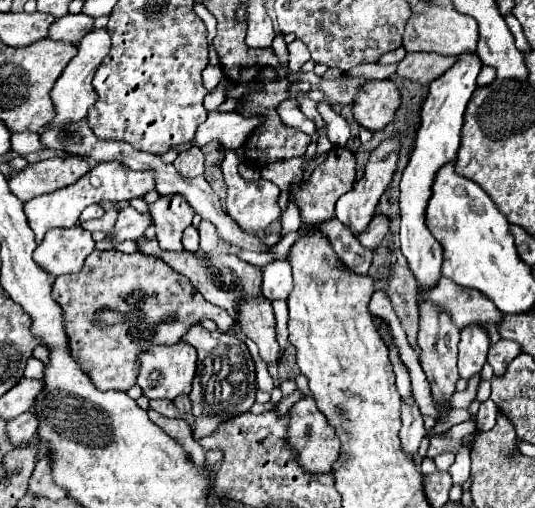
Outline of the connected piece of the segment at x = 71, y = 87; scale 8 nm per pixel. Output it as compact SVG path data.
M94 29L90 31L80 43L78 43L78 55L66 65L66 69L62 71L62 75L58 77L54 89L52 89L52 101L56 105L56 117L50 125L62 125L62 121L72 119L72 121L80 121L86 117L88 109L94 105L96 95L92 89L92 77L98 69L98 65L102 63L102 59L110 53L110 35L108 29Z

